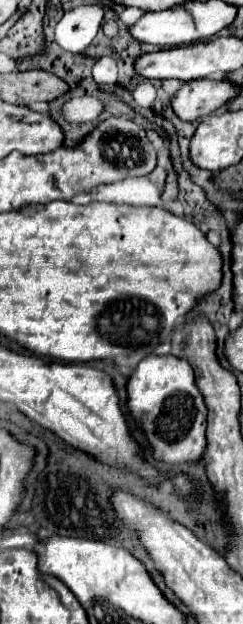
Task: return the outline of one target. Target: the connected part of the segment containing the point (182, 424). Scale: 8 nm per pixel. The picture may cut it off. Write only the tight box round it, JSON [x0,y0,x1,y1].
[127,354,207,464]

